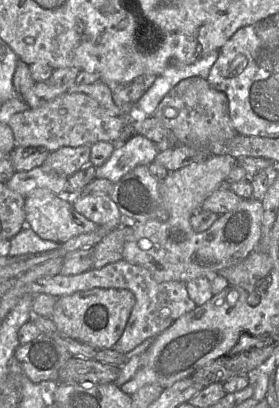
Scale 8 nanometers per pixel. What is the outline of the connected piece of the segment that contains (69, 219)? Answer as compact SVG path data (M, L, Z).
M44 188L25 196L24 211L25 224L40 238L52 242L65 243L98 228L74 209L69 197Z

